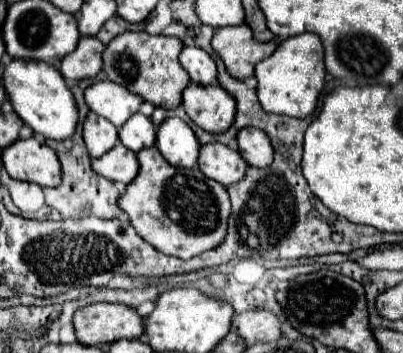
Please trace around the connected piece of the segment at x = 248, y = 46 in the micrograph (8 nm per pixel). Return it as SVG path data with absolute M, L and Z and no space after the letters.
M240 24L216 30L212 38L212 48L226 64L230 76L242 80L254 74L256 62L268 58L268 54L274 52L276 42L260 44L252 38L252 30L246 24Z

